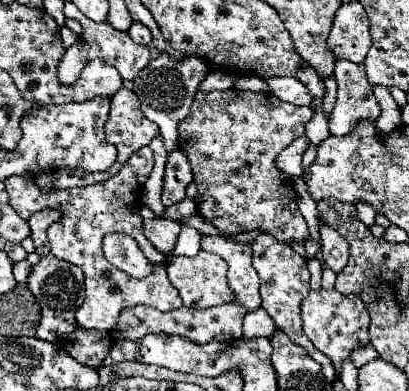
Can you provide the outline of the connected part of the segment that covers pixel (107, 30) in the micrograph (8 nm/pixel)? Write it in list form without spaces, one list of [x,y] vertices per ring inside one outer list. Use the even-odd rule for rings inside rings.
[[[89,19],[79,21],[79,23],[83,25],[83,33],[81,33],[79,39],[67,49],[67,53],[65,53],[65,57],[63,57],[61,65],[59,65],[59,81],[61,81],[61,83],[65,83],[65,85],[75,83],[77,77],[79,77],[79,73],[81,73],[81,69],[83,69],[83,65],[85,65],[87,61],[91,61],[91,59],[97,59],[97,57],[103,59],[103,61],[107,61],[107,63],[111,63],[111,65],[119,71],[119,75],[121,75],[123,79],[135,79],[137,73],[149,63],[149,57],[151,57],[149,47],[147,47],[147,45],[133,43],[131,37],[129,37],[129,33],[117,31],[117,29],[113,29],[109,23],[93,23],[93,21],[89,21]]]

